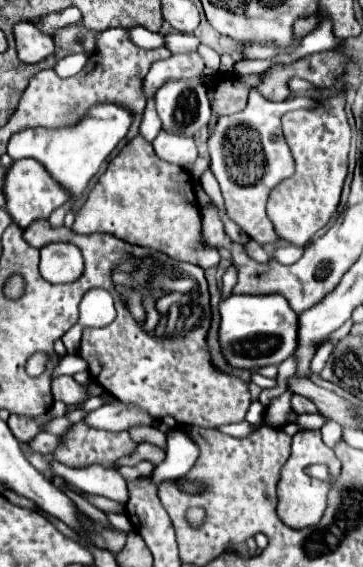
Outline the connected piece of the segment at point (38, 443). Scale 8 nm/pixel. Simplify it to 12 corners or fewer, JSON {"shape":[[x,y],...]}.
{"shape":[[45,432],[29,440],[29,450],[51,454],[59,436]]}

